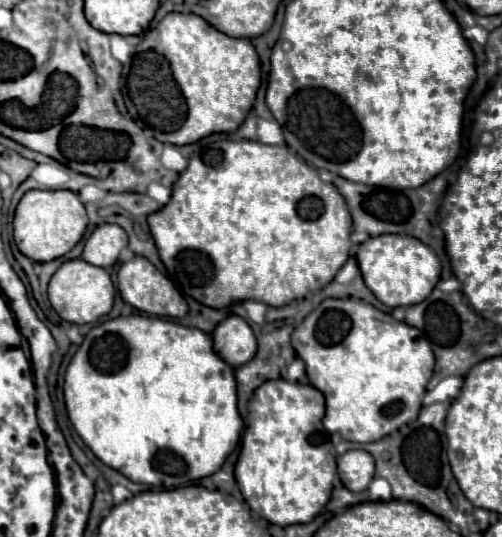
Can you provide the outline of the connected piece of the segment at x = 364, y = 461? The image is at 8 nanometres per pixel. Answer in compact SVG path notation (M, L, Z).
M352 449L338 457L337 470L350 491L364 491L374 477L374 459L362 449Z

